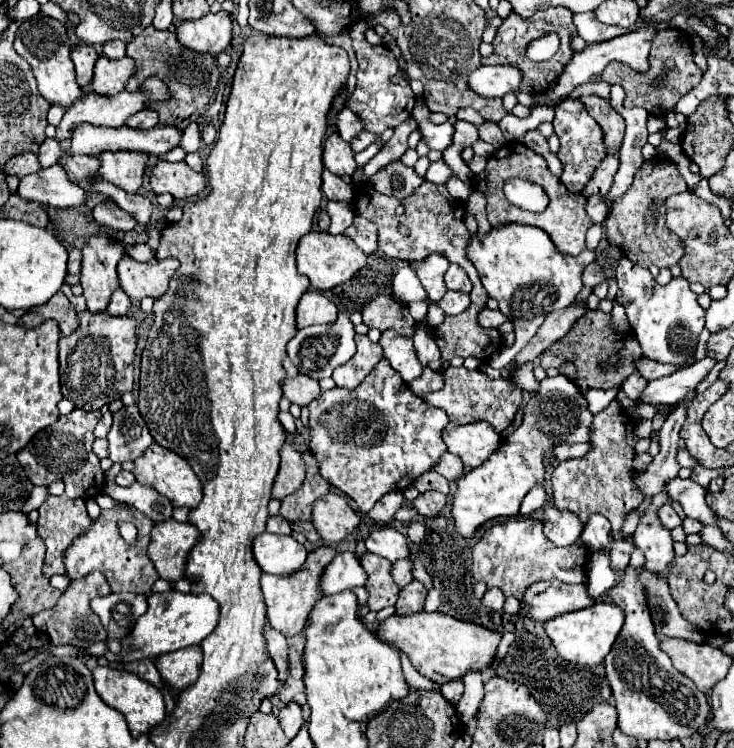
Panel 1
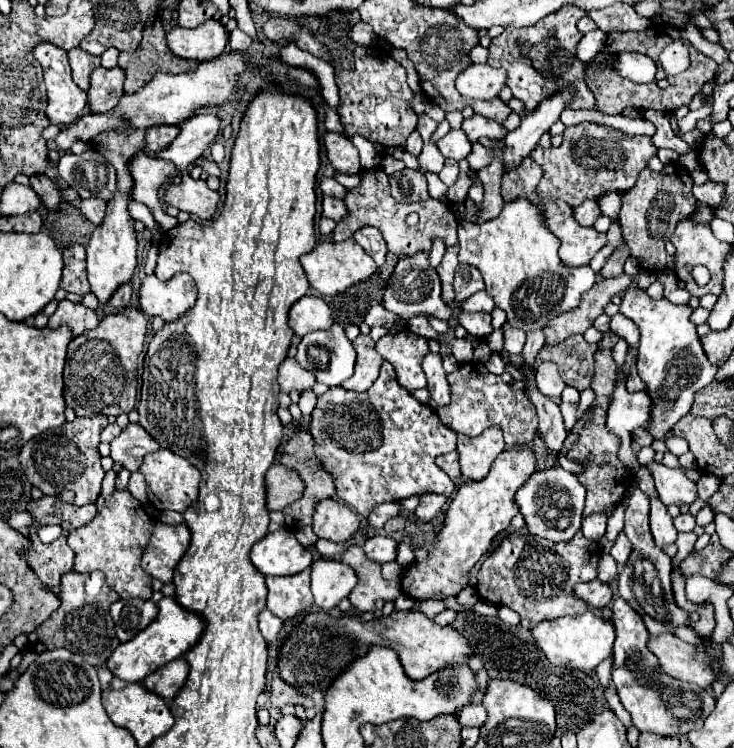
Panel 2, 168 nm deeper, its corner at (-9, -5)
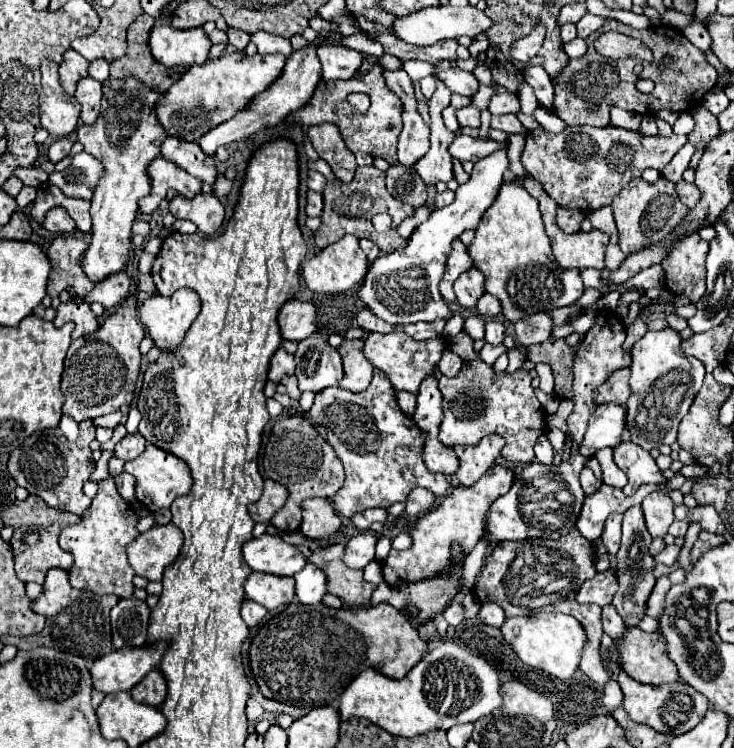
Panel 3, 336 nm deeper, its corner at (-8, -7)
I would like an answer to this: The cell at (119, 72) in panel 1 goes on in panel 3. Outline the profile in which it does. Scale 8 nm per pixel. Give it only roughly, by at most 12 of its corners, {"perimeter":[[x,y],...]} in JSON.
{"perimeter":[[77,83],[75,99],[81,103],[81,121],[91,125],[101,109],[101,83]]}

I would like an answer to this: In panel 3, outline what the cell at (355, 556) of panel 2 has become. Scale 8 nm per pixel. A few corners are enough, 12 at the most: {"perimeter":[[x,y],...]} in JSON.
{"perimeter":[[345,545],[315,551],[329,593],[349,607],[367,607],[375,585],[343,563]]}

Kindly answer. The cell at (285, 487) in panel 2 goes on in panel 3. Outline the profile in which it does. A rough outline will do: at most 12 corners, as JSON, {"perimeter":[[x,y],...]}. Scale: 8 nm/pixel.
{"perimeter":[[265,479],[263,495],[249,505],[257,523],[269,521],[287,501],[281,483]]}

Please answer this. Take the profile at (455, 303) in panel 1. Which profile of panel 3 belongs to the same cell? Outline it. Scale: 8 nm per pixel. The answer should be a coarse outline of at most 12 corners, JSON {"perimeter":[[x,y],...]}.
{"perimeter":[[485,293],[477,301],[477,313],[491,319],[501,313],[495,295]]}

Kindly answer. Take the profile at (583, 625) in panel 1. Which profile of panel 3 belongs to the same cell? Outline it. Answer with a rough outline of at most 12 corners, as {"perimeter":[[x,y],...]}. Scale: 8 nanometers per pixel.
{"perimeter":[[563,613],[513,617],[501,631],[523,663],[575,675],[585,629]]}

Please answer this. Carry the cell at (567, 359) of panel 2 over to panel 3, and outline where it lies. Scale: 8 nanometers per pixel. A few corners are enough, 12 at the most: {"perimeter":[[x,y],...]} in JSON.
{"perimeter":[[549,339],[527,349],[533,363],[549,363],[555,395],[573,397],[577,347]]}

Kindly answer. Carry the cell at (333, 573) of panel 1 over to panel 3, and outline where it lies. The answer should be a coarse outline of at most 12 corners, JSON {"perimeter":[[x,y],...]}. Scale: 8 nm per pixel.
{"perimeter":[[307,563],[297,575],[297,599],[321,603],[327,579],[319,567]]}

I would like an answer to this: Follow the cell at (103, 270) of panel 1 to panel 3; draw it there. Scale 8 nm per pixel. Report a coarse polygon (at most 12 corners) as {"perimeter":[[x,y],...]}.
{"perimeter":[[103,81],[99,119],[77,141],[105,165],[91,199],[85,275],[129,263],[147,165],[167,137],[161,93]]}

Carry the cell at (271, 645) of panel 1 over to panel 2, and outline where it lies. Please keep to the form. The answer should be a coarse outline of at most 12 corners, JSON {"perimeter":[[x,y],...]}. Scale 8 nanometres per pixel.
{"perimeter":[[268,609],[258,613],[258,629],[264,639],[278,641],[282,621]]}

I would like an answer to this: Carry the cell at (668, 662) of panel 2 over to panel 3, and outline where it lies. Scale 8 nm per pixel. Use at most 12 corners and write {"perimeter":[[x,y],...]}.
{"perimeter":[[627,627],[615,661],[637,681],[677,683],[661,633]]}

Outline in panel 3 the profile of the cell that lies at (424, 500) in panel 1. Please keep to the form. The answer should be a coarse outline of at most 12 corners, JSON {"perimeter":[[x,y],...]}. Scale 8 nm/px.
{"perimeter":[[415,489],[405,501],[405,515],[421,517],[435,505],[435,495]]}

